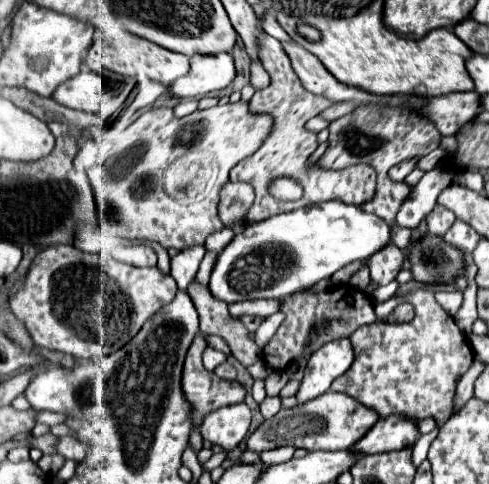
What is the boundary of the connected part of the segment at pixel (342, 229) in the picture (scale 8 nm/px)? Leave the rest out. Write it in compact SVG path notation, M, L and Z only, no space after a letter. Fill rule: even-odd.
M341 200L275 214L267 220L247 224L235 234L217 258L209 290L227 304L257 298L277 300L331 278L337 270L355 260L367 260L379 252L379 248L391 244L391 234L393 228L387 226L383 218L363 212L361 206L343 204ZM265 250L281 250L285 260L281 260L281 256L265 256Z

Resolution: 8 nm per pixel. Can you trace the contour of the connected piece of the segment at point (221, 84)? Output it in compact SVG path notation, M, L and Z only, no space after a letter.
M221 52L213 56L193 56L189 74L175 80L169 90L179 98L207 96L211 92L227 88L233 78L235 66L229 54Z

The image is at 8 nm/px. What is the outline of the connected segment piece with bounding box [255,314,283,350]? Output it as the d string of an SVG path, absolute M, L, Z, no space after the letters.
M273 314L273 316L269 316L269 318L257 328L257 332L255 332L255 344L257 344L261 350L263 350L265 344L271 340L271 336L273 336L275 330L279 328L281 320L283 320L283 314Z

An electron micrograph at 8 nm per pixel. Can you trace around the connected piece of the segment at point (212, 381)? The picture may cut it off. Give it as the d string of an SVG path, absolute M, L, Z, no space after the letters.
M197 334L187 352L183 366L183 392L193 406L195 424L199 424L199 420L207 412L235 402L243 402L247 396L247 390L241 382L219 380L219 376L203 368L199 352L203 352L205 348L207 348L207 338L203 334Z

